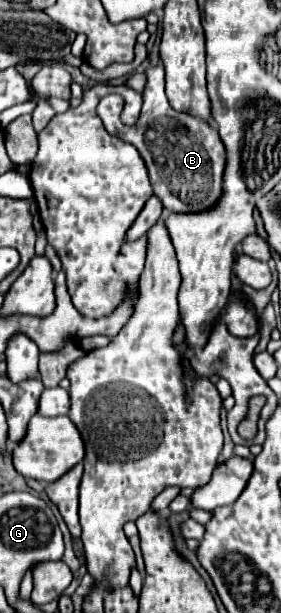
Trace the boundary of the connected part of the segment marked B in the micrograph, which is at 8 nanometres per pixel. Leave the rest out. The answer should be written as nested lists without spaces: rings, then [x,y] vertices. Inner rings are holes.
[[[162,65],[146,71],[144,107],[136,125],[128,127],[120,121],[120,111],[124,107],[122,97],[108,95],[98,105],[98,115],[106,131],[122,141],[130,141],[146,161],[154,195],[162,201],[166,211],[172,213],[202,213],[212,209],[222,197],[222,181],[226,167],[226,149],[220,141],[216,127],[206,125],[206,121],[196,121],[196,117],[186,117],[170,107],[164,93],[164,69]]]

